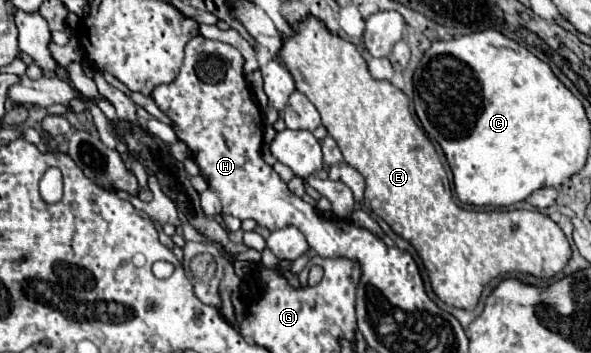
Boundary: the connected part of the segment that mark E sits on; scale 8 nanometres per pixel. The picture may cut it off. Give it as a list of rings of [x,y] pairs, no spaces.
[[[309,16],[295,30],[295,38],[287,38],[279,52],[281,62],[291,72],[295,88],[303,92],[321,114],[321,122],[329,136],[335,138],[345,162],[365,176],[365,208],[383,218],[397,236],[411,242],[429,274],[431,288],[441,302],[453,308],[473,310],[479,304],[485,286],[505,274],[523,272],[535,274],[541,280],[551,280],[565,270],[571,260],[571,246],[563,230],[547,214],[541,214],[539,210],[473,212],[459,208],[433,144],[411,116],[409,98],[391,82],[373,80],[361,52],[351,42],[331,34],[317,18]]]

